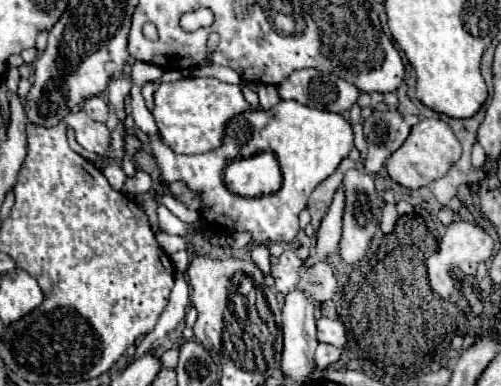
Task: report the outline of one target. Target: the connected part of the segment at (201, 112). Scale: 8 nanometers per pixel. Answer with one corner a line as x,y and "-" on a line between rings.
184,77
172,83
160,83
154,93
154,119
158,131
166,145
174,153
182,155
198,155
214,149
222,141
222,133
226,123
242,113
248,111
250,105
246,103
238,85
222,83
218,79
202,79
202,77

